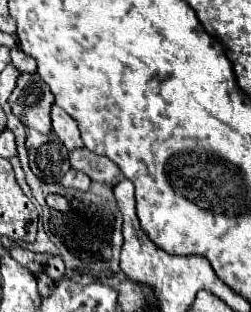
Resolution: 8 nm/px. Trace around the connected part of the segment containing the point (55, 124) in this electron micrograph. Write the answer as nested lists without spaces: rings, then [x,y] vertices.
[[[56,105],[52,107],[52,131],[58,135],[58,139],[64,143],[64,147],[68,151],[84,147],[76,121],[64,109],[60,109]]]

